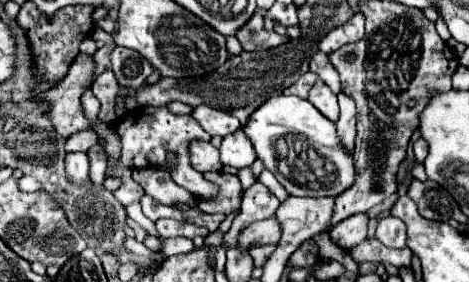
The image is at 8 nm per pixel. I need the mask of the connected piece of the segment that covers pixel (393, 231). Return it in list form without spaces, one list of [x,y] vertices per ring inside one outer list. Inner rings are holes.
[[[385,216],[379,220],[375,238],[379,242],[383,242],[389,248],[403,248],[405,246],[405,224],[403,220],[395,218],[395,216]]]

